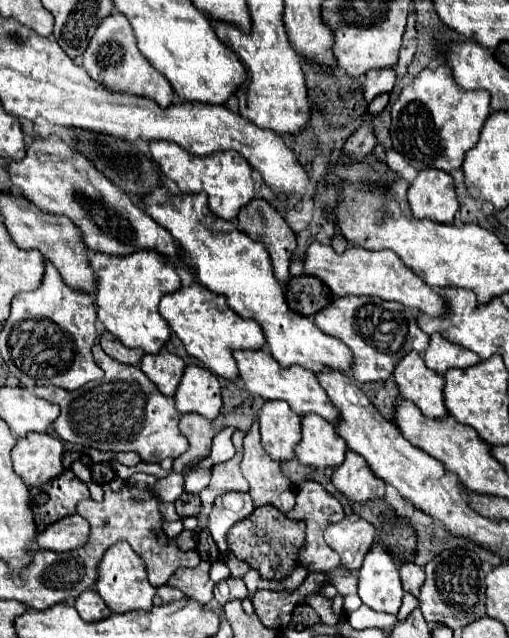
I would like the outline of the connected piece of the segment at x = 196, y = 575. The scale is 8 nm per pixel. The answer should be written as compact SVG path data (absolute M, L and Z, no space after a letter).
M204 560L196 568L180 568L172 574L168 586L182 590L190 600L196 600L198 604L206 606L212 600L212 588L214 588L214 582L208 578L208 570L210 564Z

